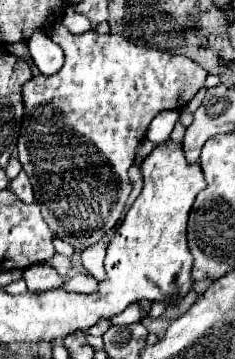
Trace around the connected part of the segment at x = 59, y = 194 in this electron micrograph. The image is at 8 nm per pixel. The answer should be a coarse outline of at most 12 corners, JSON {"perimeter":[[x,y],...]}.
{"perimeter":[[120,34],[48,36],[18,158],[48,228],[112,230],[156,114],[208,72]]}

